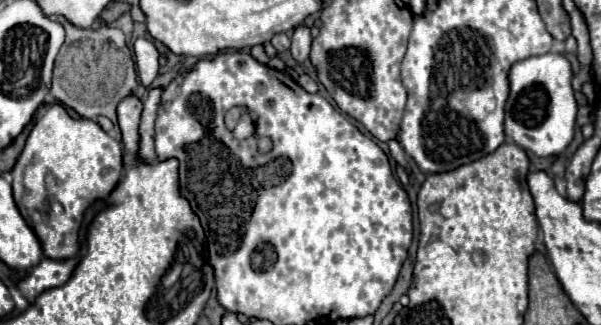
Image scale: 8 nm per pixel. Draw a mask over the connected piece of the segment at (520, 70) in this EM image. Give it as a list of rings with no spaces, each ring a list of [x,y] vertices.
[[[545,53],[511,65],[511,93],[505,105],[505,135],[509,141],[537,157],[563,153],[575,133],[577,103],[571,89],[571,65],[559,53]]]

